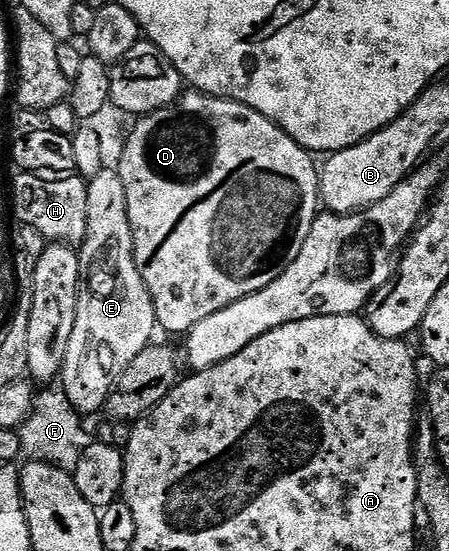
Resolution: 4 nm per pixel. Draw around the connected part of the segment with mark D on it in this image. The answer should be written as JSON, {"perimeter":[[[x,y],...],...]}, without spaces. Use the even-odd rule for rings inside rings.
{"perimeter":[[[186,90],[177,102],[150,112],[135,124],[138,125],[121,145],[122,161],[116,164],[116,171],[124,182],[128,218],[134,235],[136,266],[140,270],[140,278],[144,278],[148,286],[150,297],[154,299],[157,327],[161,331],[163,328],[166,332],[185,334],[196,326],[196,322],[204,322],[204,318],[216,314],[216,310],[224,310],[224,306],[232,306],[232,302],[264,290],[268,282],[280,278],[280,274],[284,274],[284,270],[288,270],[288,266],[300,258],[300,250],[304,250],[304,242],[308,242],[308,230],[312,230],[312,222],[320,215],[320,168],[317,163],[314,165],[315,157],[296,143],[280,125],[264,118],[264,114],[255,108],[229,100],[226,96]]]}

